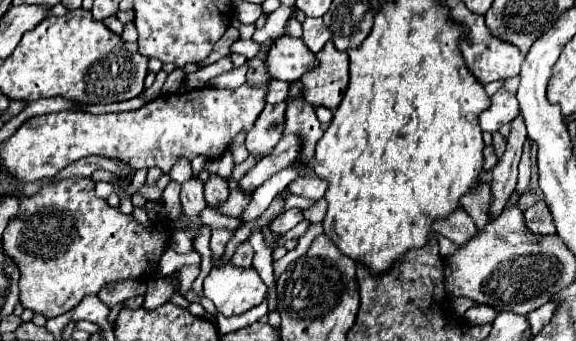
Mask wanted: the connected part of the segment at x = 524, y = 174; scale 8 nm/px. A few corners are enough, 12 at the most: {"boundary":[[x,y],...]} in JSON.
{"boundary":[[526,139],[520,159],[516,191],[524,193],[530,183],[530,147]]}

